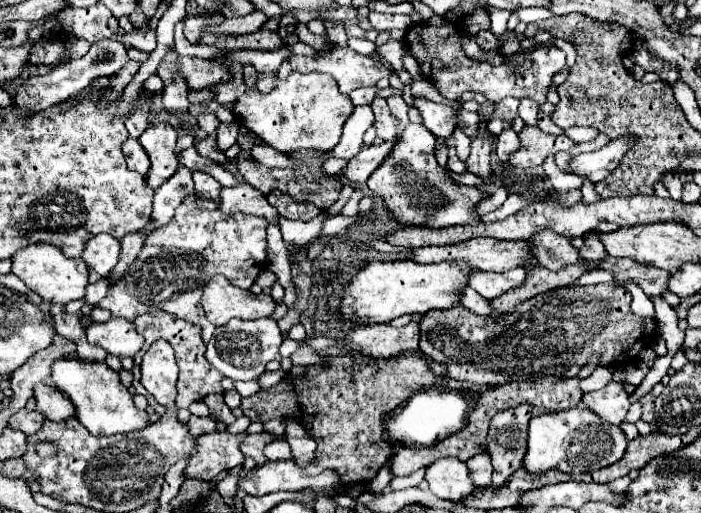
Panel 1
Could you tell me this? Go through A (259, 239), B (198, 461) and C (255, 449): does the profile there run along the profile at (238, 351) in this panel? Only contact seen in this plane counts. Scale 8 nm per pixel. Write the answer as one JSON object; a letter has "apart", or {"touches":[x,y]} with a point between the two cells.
{"A":{"touches":[211,336]},"B":"apart","C":"apart"}

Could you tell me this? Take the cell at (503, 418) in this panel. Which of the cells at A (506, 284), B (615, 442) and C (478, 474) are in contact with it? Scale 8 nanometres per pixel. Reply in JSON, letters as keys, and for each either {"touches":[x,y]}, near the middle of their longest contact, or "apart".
{"A":"apart","B":{"touches":[527,439]},"C":{"touches":[491,465]}}

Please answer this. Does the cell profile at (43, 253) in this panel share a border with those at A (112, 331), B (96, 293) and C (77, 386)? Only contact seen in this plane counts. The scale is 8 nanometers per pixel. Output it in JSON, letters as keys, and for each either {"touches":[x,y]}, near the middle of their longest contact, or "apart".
{"A":"apart","B":{"touches":[85,290]},"C":"apart"}

